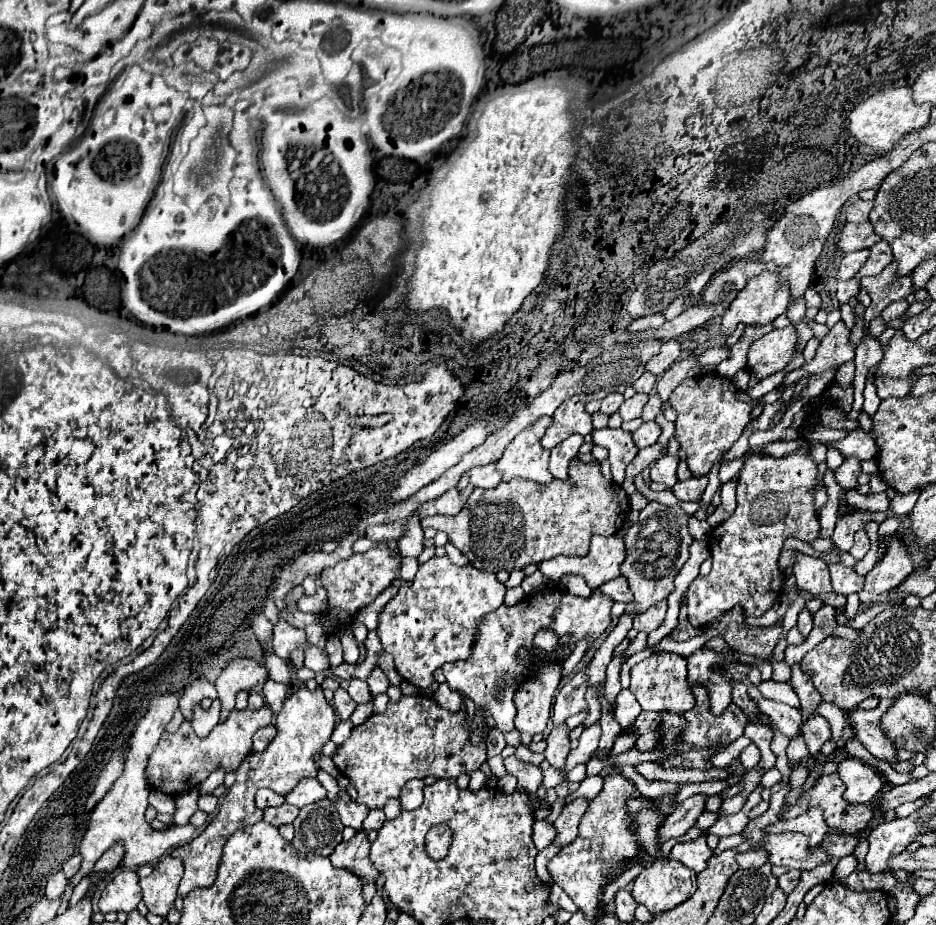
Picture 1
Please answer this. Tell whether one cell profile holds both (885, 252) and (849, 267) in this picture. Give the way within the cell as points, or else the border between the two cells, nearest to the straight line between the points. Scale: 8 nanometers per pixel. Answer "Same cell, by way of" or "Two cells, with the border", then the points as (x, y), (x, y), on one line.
Two cells, with the border (855, 277), (855, 275), (858, 273), (858, 270), (860, 270), (860, 268), (864, 266), (865, 261), (868, 259), (869, 249)

